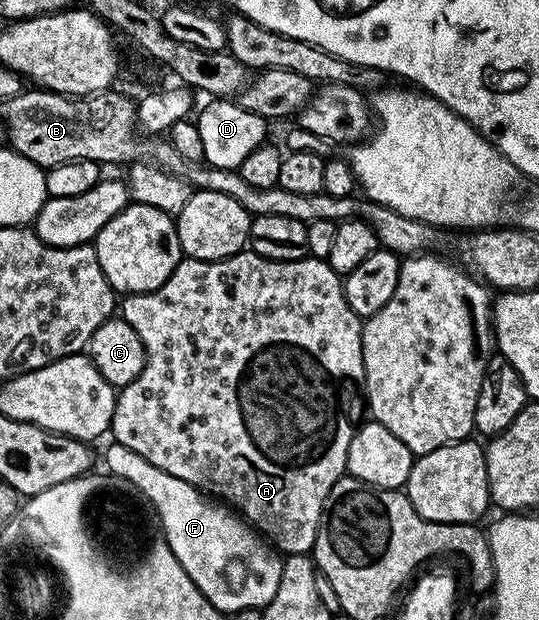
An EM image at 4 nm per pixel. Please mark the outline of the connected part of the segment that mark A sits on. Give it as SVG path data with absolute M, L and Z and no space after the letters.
M251 250L235 252L225 260L184 258L172 271L171 278L158 290L125 295L122 300L122 318L127 324L134 326L138 338L142 338L144 365L142 374L138 374L134 382L117 391L110 429L111 439L126 446L126 450L134 450L134 454L142 454L142 458L146 458L150 466L158 466L158 470L166 470L166 474L182 478L182 482L194 486L199 492L227 502L281 553L311 553L326 498L341 476L345 475L348 466L350 442L357 430L356 415L360 411L363 413L366 408L366 400L362 395L362 317L354 314L354 310L350 310L350 302L346 302L341 273L334 271L327 260L271 260Z

